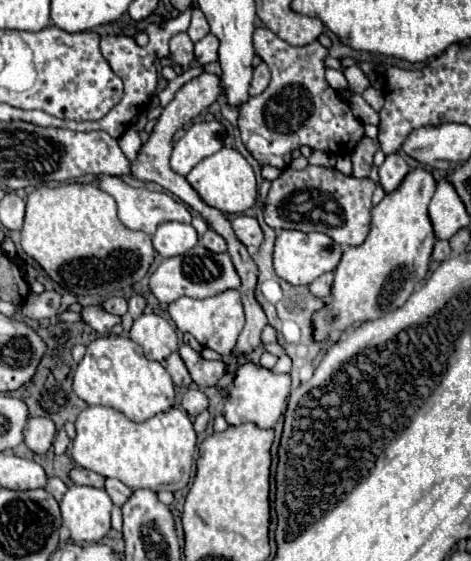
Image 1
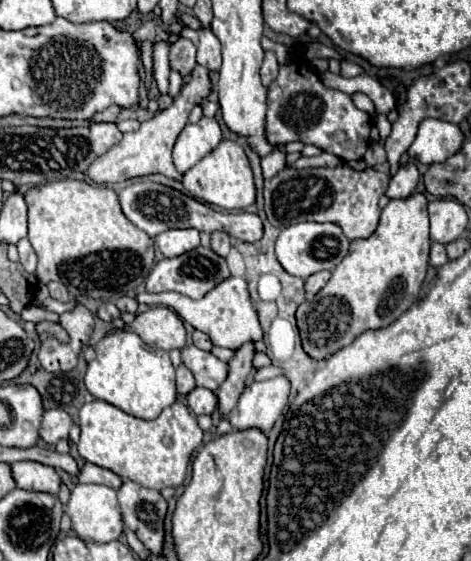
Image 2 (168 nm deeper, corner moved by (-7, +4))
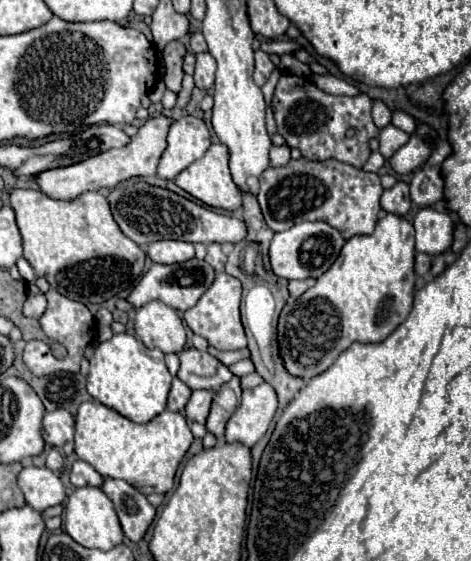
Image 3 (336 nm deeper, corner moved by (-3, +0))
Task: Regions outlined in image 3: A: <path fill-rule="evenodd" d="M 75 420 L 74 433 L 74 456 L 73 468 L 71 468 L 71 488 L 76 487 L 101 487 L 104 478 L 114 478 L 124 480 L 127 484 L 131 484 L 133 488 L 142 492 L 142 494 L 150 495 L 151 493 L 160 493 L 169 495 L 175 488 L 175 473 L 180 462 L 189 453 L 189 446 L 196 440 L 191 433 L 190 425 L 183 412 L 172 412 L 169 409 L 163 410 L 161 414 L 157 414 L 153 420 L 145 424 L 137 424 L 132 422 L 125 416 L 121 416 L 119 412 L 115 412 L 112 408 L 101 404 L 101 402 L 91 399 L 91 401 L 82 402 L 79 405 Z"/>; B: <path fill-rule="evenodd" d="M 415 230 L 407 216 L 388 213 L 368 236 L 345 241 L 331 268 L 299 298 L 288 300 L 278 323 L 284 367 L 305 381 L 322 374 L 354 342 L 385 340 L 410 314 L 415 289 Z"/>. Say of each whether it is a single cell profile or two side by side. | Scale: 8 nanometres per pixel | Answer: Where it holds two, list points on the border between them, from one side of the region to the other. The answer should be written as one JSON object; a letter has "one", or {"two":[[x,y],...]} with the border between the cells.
{"A":{"two":[[75,458],[87,461],[104,477]]},"B":"one"}

